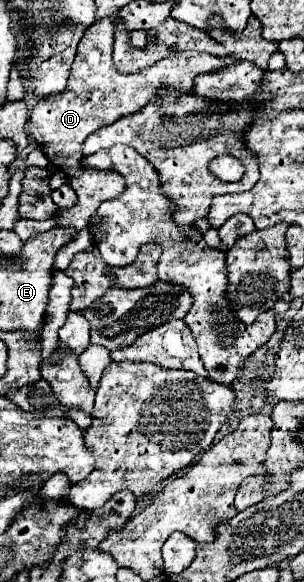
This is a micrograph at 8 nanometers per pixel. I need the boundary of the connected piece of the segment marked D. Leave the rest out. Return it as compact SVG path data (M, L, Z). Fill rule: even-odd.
M111 18L97 20L91 30L81 38L75 62L71 66L71 76L67 88L51 98L41 98L29 118L29 130L41 150L47 154L49 162L65 174L71 182L71 188L77 194L77 202L71 208L59 208L55 216L55 228L81 230L89 224L95 210L105 200L115 200L123 192L123 176L115 170L91 170L83 166L83 142L89 134L99 128L113 124L115 120L139 112L143 106L153 102L161 90L177 90L179 94L189 94L193 80L199 74L217 72L223 68L223 60L211 54L199 52L179 52L169 54L161 62L137 72L137 74L119 74L113 66L113 32L115 26Z

